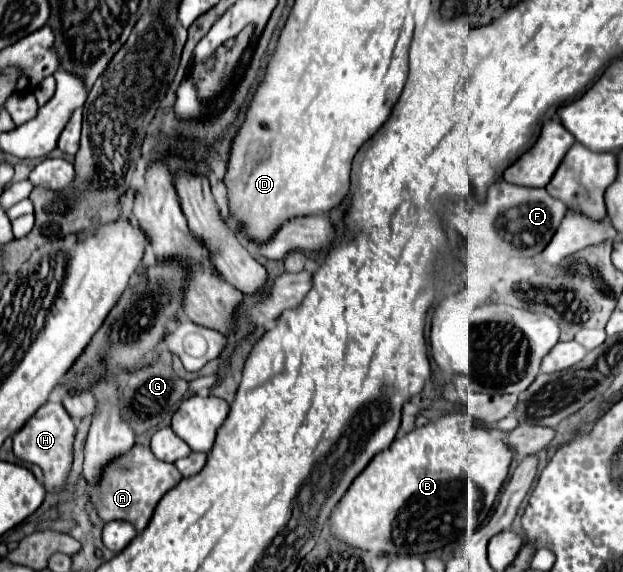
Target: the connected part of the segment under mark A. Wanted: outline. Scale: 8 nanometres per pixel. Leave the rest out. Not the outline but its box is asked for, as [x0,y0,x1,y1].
[87,444,181,532]

